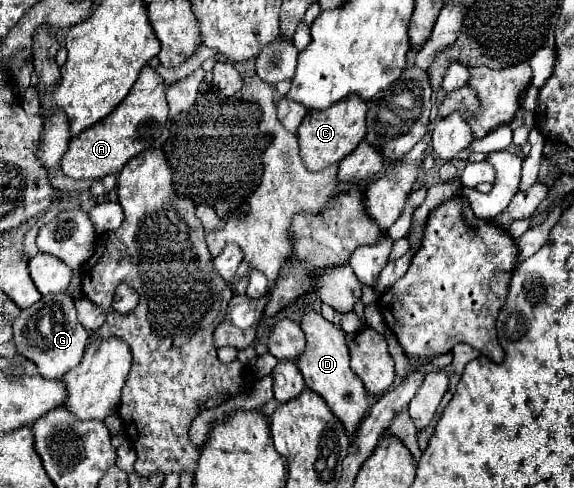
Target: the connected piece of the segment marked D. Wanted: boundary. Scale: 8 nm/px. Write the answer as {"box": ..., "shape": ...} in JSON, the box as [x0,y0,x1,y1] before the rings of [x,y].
{"box":[297,311,369,435],"shape":[[[307,311],[301,317],[301,329],[307,337],[307,345],[305,345],[305,351],[297,359],[297,365],[301,369],[301,375],[305,377],[305,385],[309,389],[313,389],[315,393],[319,393],[327,401],[331,411],[345,425],[347,433],[353,435],[353,431],[359,427],[359,423],[365,415],[369,397],[367,397],[363,383],[359,381],[359,377],[355,377],[355,373],[349,367],[349,351],[347,351],[345,331],[335,327],[331,321],[327,321],[317,311]]]}

